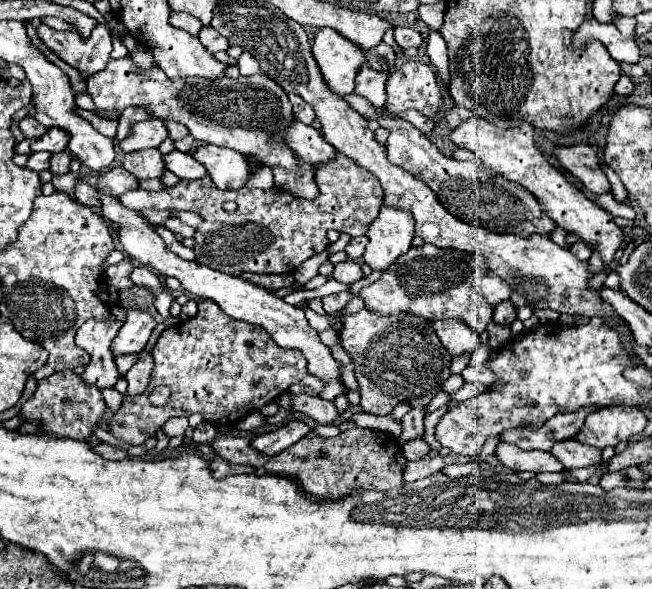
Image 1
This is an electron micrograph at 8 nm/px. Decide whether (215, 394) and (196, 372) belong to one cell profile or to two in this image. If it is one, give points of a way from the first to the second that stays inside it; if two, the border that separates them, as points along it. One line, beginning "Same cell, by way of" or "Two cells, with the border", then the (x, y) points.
Same cell, by way of (214, 376)

